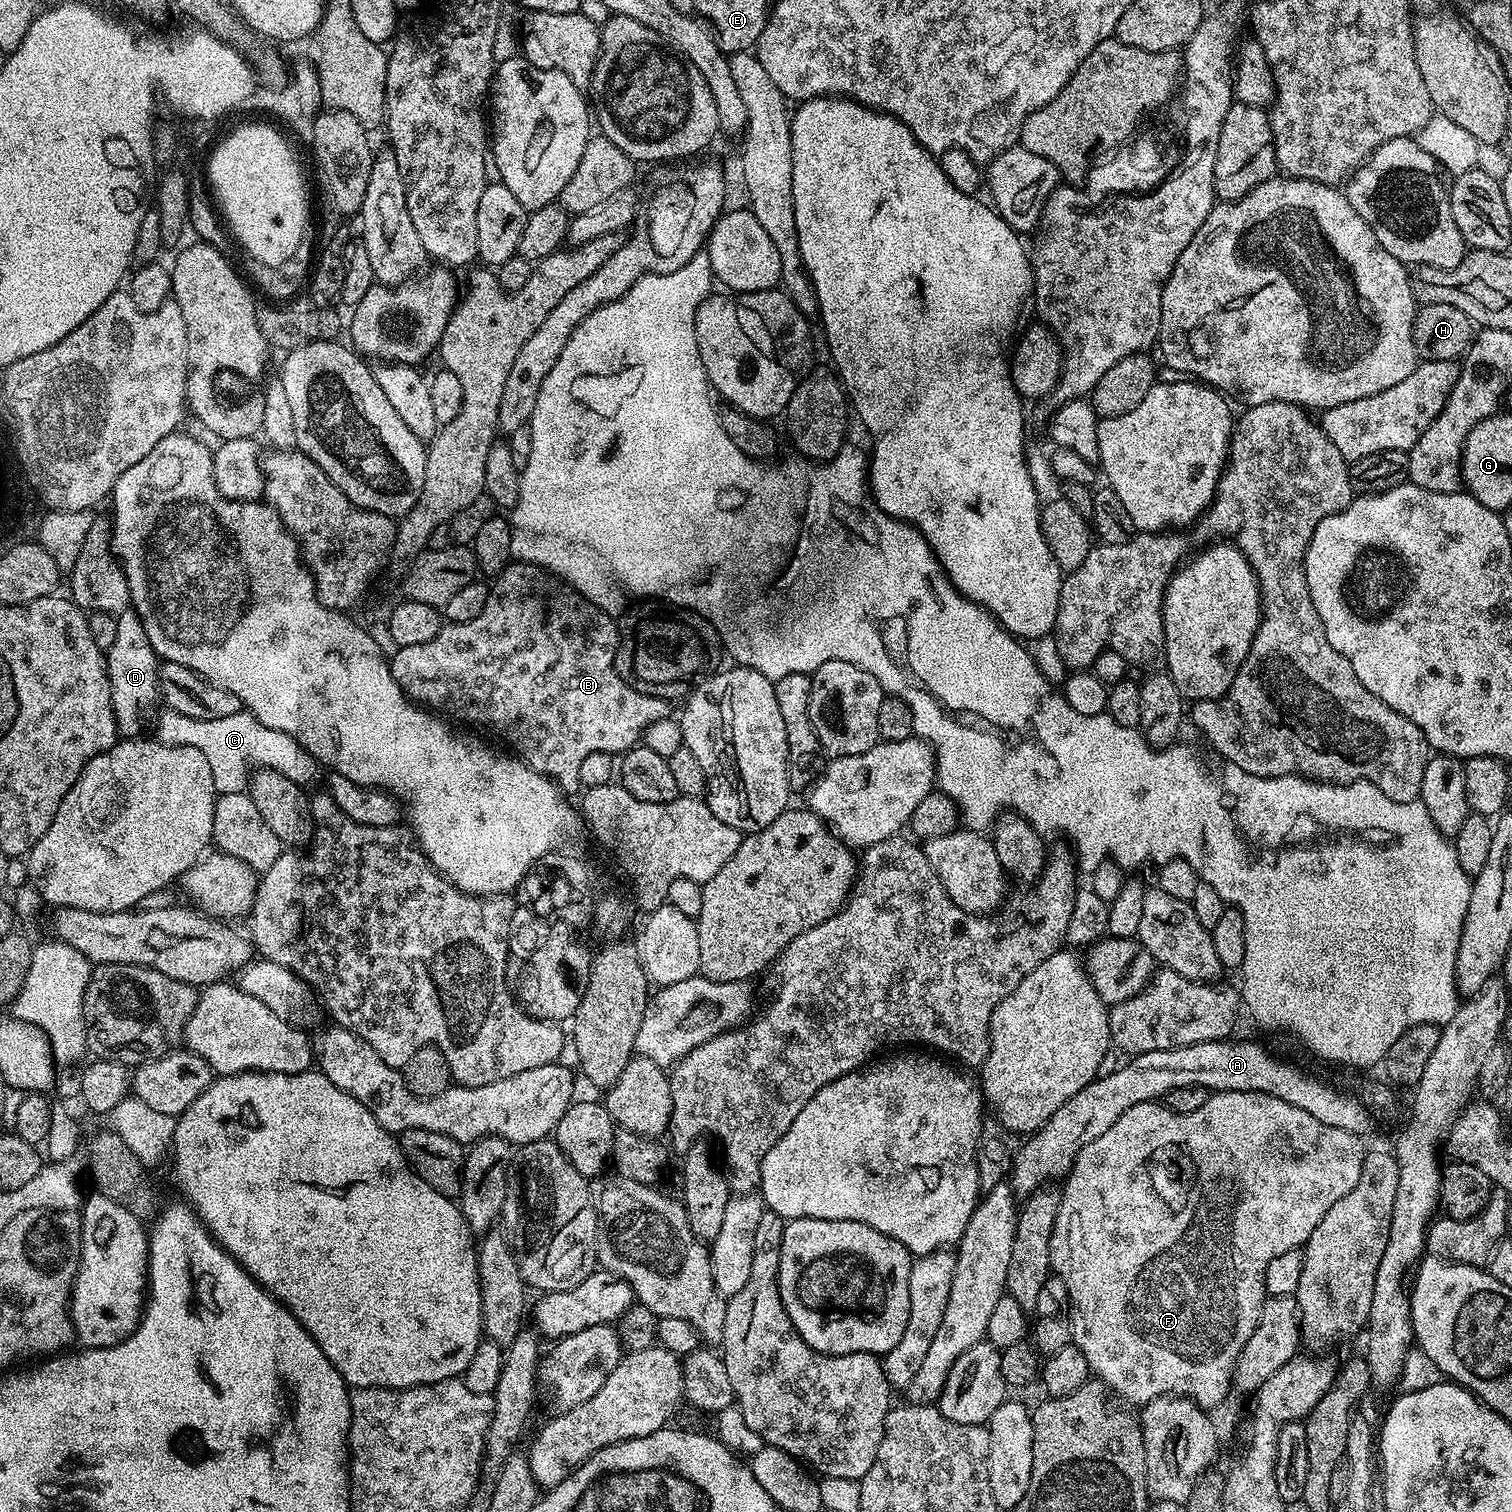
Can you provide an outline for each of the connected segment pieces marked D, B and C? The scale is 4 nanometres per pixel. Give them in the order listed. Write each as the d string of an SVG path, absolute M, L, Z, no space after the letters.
M135 611L121 612L116 616L118 630L114 634L114 646L106 649L108 677L112 691L112 705L116 714L116 727L121 733L136 734L139 728L153 723L161 715L160 666L152 649L144 623Z
M512 562L491 581L486 598L486 610L482 610L482 614L478 614L478 618L457 624L445 623L438 630L438 634L434 638L430 638L430 642L422 642L419 646L397 648L394 655L390 657L390 663L394 682L398 682L398 686L409 700L441 717L451 718L453 721L461 720L464 724L477 724L478 727L485 728L486 731L493 732L496 736L501 736L512 747L509 749L525 764L538 770L542 775L550 777L559 786L561 792L573 794L572 792L579 793L581 791L578 769L582 767L582 762L588 755L599 752L626 753L643 741L644 731L650 726L654 726L654 722L658 722L658 718L666 718L670 715L669 701L663 700L661 696L651 696L634 690L632 685L618 674L616 648L619 644L620 630L617 621L609 613L591 604L582 594L578 594L563 580L553 576L550 572L545 572L537 564Z
M247 710L230 714L230 718L209 720L186 718L169 711L155 721L155 728L160 743L174 744L178 748L194 746L194 750L202 750L202 754L206 754L206 762L210 762L210 770L214 774L214 786L221 796L245 791L252 773L262 768L286 774L290 782L301 786L308 786L318 769L318 762L290 734L262 726L262 722L258 722L258 718L254 718Z

